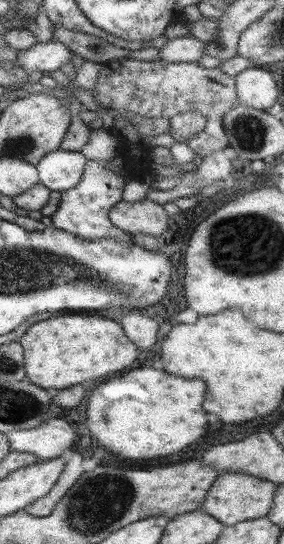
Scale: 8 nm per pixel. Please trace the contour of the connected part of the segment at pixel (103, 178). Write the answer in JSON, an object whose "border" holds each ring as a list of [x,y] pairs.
{"border":[[[89,159],[85,162],[83,175],[79,183],[75,184],[75,187],[60,192],[60,202],[50,216],[52,227],[61,229],[65,233],[71,233],[71,235],[77,235],[81,239],[113,239],[113,241],[119,241],[123,243],[125,247],[129,247],[132,244],[131,236],[127,232],[121,231],[121,229],[111,225],[109,221],[109,210],[111,206],[117,202],[122,201],[121,195],[123,187],[127,183],[127,179],[130,175],[129,164],[122,159],[120,162],[121,167],[125,169],[125,174],[109,170],[105,167],[106,161]]]}

